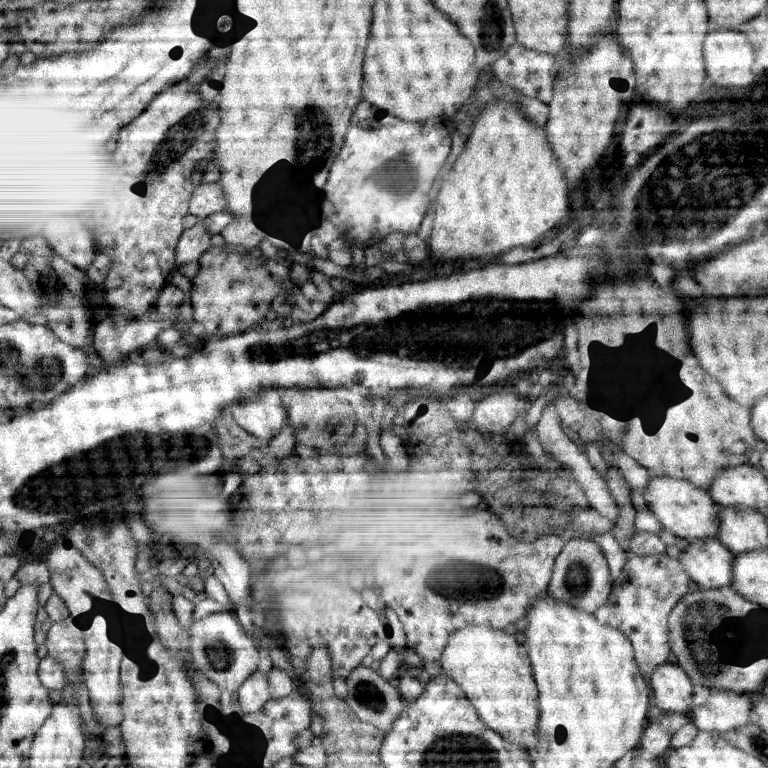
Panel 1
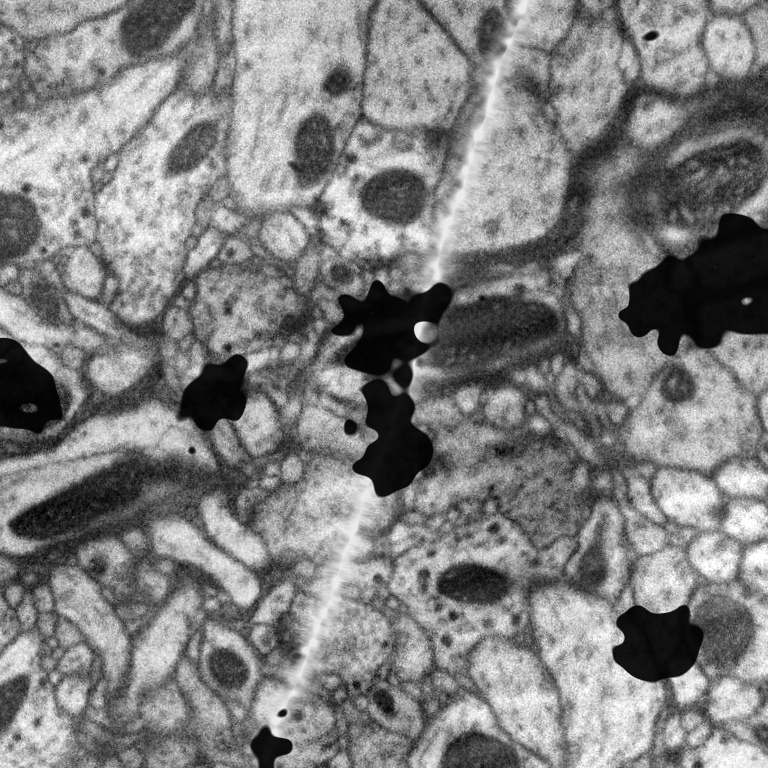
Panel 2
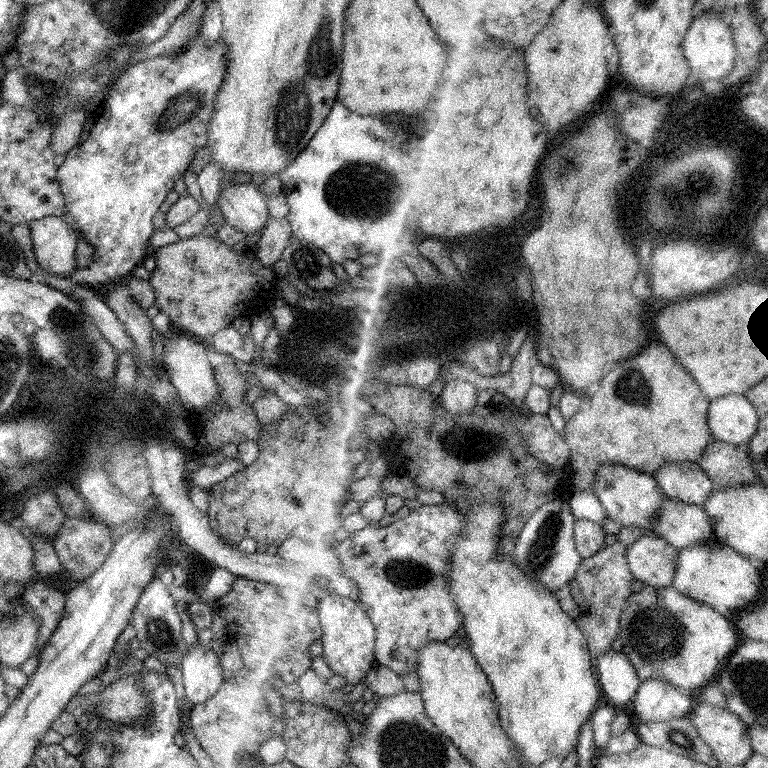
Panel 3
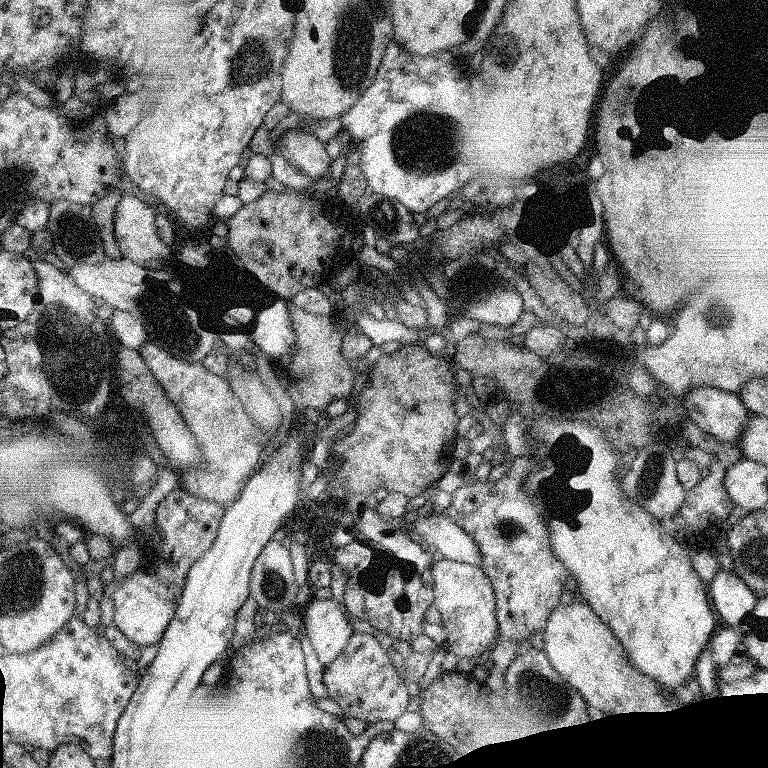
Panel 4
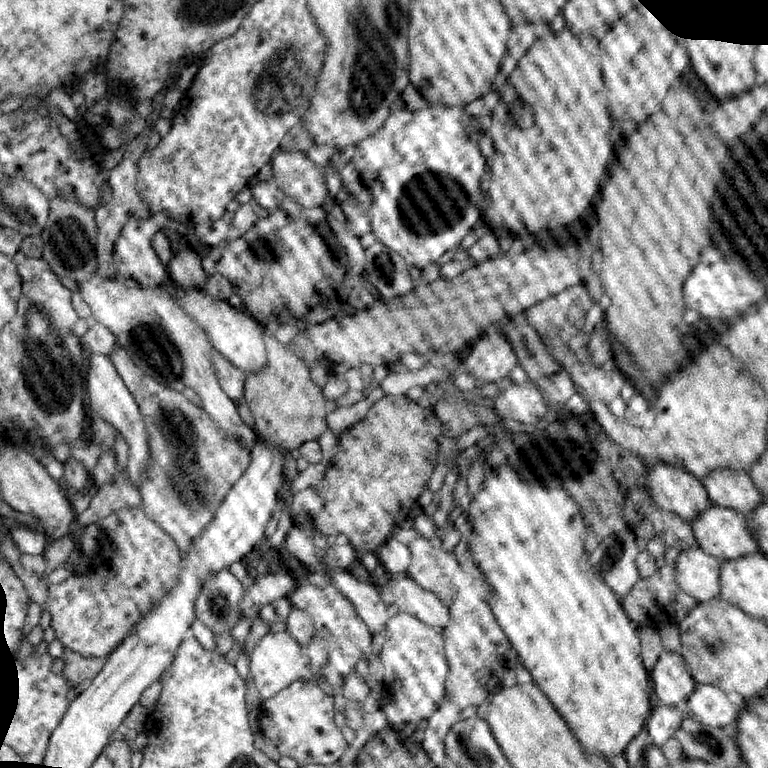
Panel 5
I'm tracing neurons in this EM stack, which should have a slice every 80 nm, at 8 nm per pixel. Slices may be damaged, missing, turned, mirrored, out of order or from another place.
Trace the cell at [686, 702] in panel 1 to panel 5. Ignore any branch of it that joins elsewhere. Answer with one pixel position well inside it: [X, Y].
[673, 683]

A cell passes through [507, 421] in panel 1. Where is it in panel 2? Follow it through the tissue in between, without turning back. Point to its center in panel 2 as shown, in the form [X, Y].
[506, 408]

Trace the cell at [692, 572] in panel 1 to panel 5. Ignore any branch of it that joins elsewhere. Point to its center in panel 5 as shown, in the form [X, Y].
[699, 574]

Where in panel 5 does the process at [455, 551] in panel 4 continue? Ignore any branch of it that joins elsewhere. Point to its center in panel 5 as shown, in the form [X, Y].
[408, 596]

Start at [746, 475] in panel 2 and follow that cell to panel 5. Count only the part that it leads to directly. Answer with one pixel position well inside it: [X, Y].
[733, 490]

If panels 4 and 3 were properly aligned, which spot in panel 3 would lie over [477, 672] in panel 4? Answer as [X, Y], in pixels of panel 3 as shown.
[352, 712]

